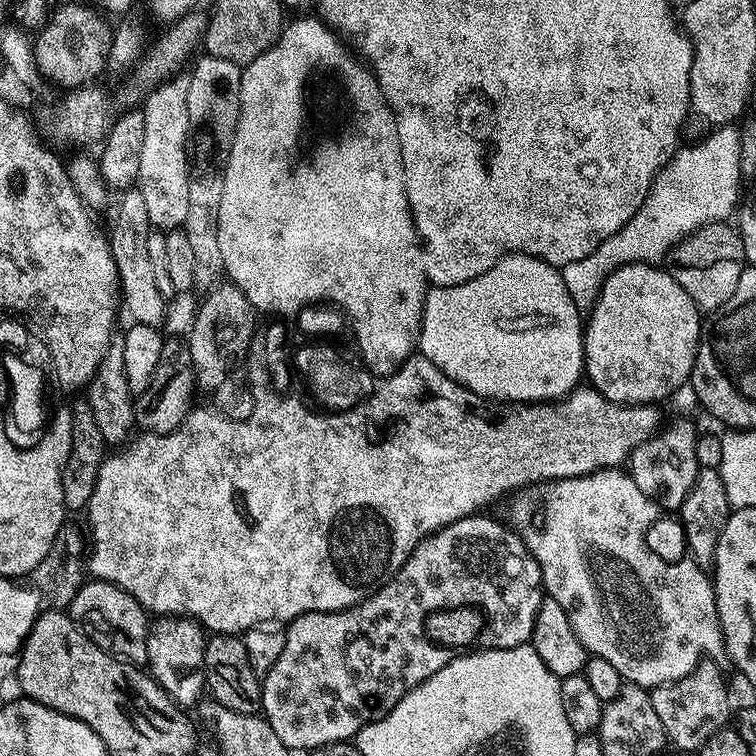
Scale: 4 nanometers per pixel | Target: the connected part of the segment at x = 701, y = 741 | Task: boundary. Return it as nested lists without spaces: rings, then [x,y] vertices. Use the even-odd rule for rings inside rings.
[[[703,660],[691,672],[690,675],[676,680],[673,684],[664,684],[651,691],[651,701],[654,710],[657,711],[658,718],[662,721],[662,726],[667,732],[669,743],[688,752],[696,752],[716,733],[720,728],[725,727],[732,716],[730,710],[730,698],[726,688],[726,682],[712,660]]]

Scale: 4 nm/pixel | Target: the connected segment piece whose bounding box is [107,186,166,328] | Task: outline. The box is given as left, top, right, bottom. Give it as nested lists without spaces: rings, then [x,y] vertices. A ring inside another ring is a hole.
[[[133,186],[123,193],[120,209],[112,220],[112,236],[107,237],[108,249],[116,263],[116,272],[120,275],[120,291],[122,308],[128,311],[128,320],[134,324],[145,324],[160,328],[164,320],[166,302],[162,294],[158,294],[158,286],[154,279],[154,269],[150,263],[150,253],[146,242],[154,231],[150,222],[150,214],[146,214],[146,202],[142,202],[139,187]]]

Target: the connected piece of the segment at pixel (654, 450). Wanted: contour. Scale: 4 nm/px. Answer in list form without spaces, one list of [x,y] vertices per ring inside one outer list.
[[[676,420],[673,424],[667,424],[632,451],[630,475],[638,490],[642,490],[642,494],[660,505],[661,509],[679,510],[686,494],[690,494],[690,486],[694,486],[694,478],[702,467],[702,461],[696,457],[695,426],[688,420]]]

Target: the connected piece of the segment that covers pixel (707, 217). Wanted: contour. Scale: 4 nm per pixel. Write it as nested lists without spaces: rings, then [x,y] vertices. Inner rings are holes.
[[[716,126],[705,140],[681,147],[668,167],[656,177],[646,202],[622,230],[610,234],[586,258],[560,268],[566,291],[574,298],[574,306],[590,310],[596,305],[602,286],[622,264],[656,264],[663,261],[672,247],[686,234],[705,224],[724,222],[737,211],[740,200],[740,133],[732,126]]]

